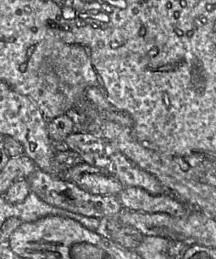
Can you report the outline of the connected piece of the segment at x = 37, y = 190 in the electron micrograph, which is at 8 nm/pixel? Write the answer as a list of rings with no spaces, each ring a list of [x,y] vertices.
[[[36,169],[27,177],[30,190],[44,202],[64,210],[103,221],[116,217],[123,206],[116,195],[95,195],[63,177]]]

